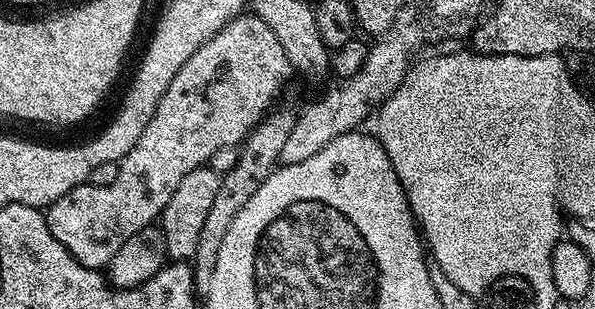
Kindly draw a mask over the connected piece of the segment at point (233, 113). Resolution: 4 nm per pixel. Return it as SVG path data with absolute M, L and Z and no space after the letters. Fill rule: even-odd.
M236 16L225 28L220 28L203 42L191 58L183 62L175 78L171 78L171 86L167 86L151 122L147 122L147 130L143 130L139 142L135 142L135 146L119 161L115 182L107 186L92 182L80 184L47 209L51 234L55 234L55 238L63 242L63 246L67 246L69 253L83 266L104 269L111 258L115 258L115 250L119 250L131 234L139 234L139 230L160 217L183 177L191 174L191 170L208 165L215 150L222 146L238 146L244 141L249 131L274 107L273 99L288 76L291 76L289 59L287 54L283 54L279 38L275 38L275 30L271 30L271 26L258 16Z

